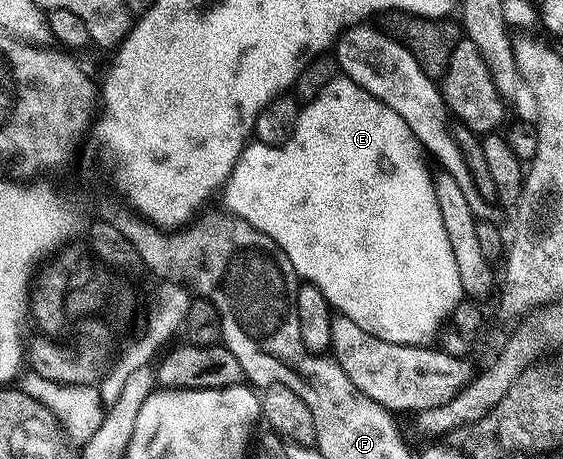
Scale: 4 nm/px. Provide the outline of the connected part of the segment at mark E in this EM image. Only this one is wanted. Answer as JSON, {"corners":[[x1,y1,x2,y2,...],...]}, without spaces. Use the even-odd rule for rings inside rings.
{"corners":[[336,76,332,82,325,84,325,88,321,88,321,92,312,102,306,103,300,109,297,128,291,139,283,146,248,144,243,147,222,194,224,193,224,200,231,205,228,206,230,211,268,234,287,253,300,279,304,283,316,286,336,311,346,315,347,318,352,318,361,328,365,328,365,332,381,340,406,346,421,346,430,343,429,340,435,333,435,337,440,333,441,327,465,298,461,276,457,270,457,260,439,207,437,182,434,177,431,179,431,170,427,167,426,161,428,162,425,151,405,119,389,104,371,95,351,78]]}

